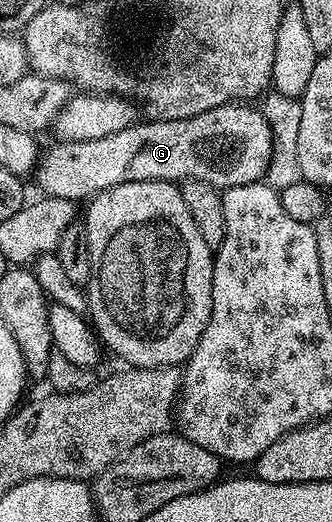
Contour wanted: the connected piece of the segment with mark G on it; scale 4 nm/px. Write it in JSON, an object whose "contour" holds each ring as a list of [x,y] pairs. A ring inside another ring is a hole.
{"contour":[[[228,104],[226,106],[218,106],[209,112],[201,112],[195,118],[182,118],[181,120],[169,120],[168,122],[160,122],[158,120],[143,120],[138,124],[132,124],[129,128],[121,128],[121,132],[113,132],[109,136],[101,136],[101,140],[77,140],[76,142],[56,141],[56,146],[51,146],[48,150],[42,151],[41,157],[38,159],[37,169],[34,171],[33,178],[39,181],[39,186],[44,195],[48,198],[64,198],[76,204],[82,203],[84,200],[90,199],[96,194],[100,194],[102,190],[113,188],[117,184],[125,184],[126,182],[174,182],[182,184],[189,180],[205,180],[205,184],[213,184],[220,188],[228,186],[240,186],[241,184],[249,184],[250,182],[260,181],[267,173],[267,165],[270,164],[271,156],[271,132],[270,126],[263,118],[262,109],[255,108],[250,110],[247,104]]]}

